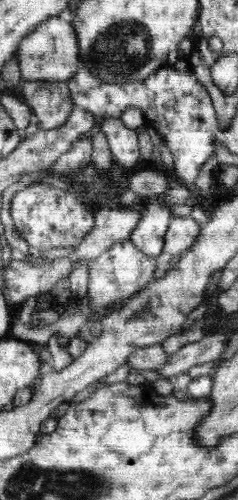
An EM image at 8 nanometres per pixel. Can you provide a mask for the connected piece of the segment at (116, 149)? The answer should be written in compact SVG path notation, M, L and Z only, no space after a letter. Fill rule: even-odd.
M97 117L94 126L105 134L114 161L121 169L130 172L137 166L141 151L135 129L126 127L120 117Z

